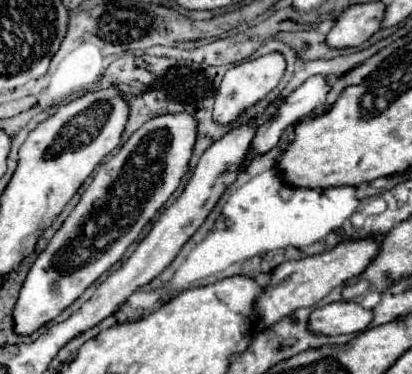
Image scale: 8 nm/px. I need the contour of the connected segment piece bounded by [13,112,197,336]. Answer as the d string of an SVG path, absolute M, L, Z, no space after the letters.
M189 112L155 116L147 120L111 160L99 166L89 188L83 192L73 212L67 216L67 220L49 240L47 248L37 256L35 264L31 266L23 282L13 312L15 332L19 332L19 336L31 336L41 326L55 320L67 306L71 306L85 292L87 286L91 286L105 270L109 270L115 262L121 260L125 250L139 238L147 222L157 214L159 208L163 208L169 196L179 188L181 178L189 170L189 160L193 154L195 140L197 140L197 124L195 124L195 116L191 116Z

